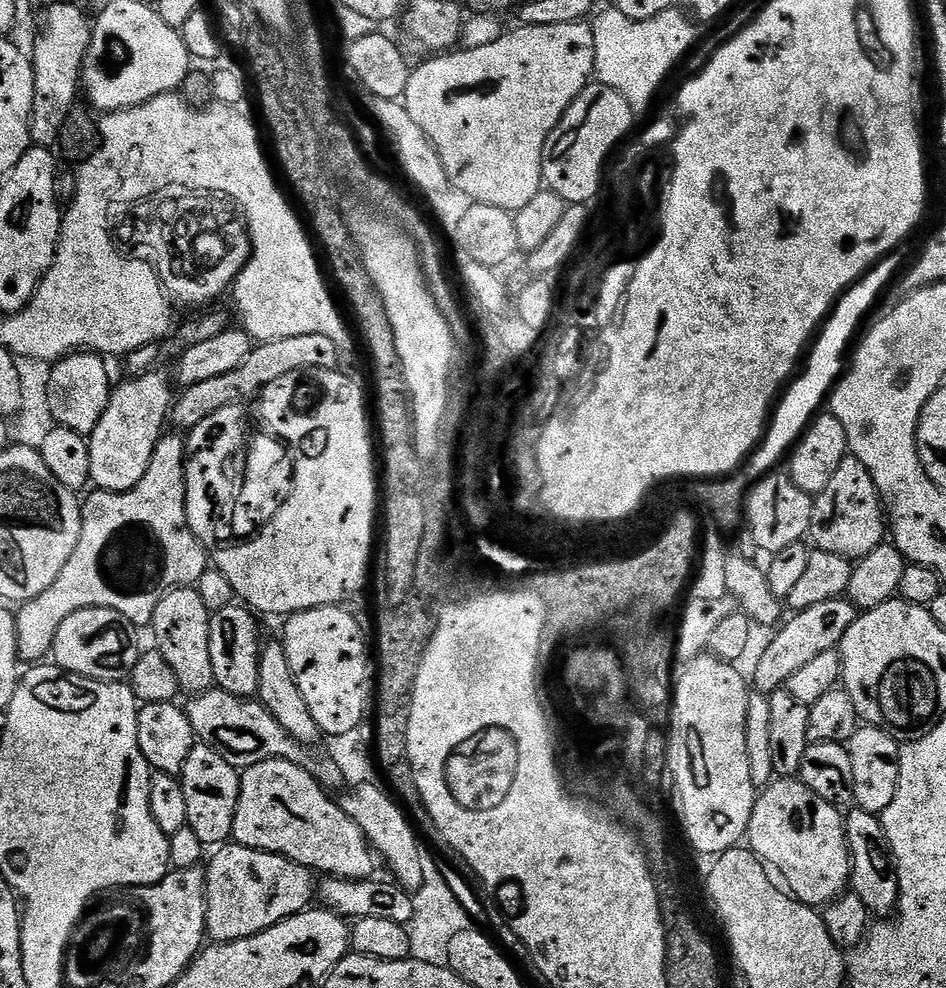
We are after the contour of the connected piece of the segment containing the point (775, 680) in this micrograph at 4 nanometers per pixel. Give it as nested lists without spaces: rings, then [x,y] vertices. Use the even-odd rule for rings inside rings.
[[[841,598],[810,606],[810,610],[795,613],[791,617],[793,620],[785,619],[779,629],[781,632],[765,646],[764,653],[756,664],[755,691],[771,694],[787,685],[790,674],[795,674],[801,666],[806,666],[806,662],[811,662],[817,654],[826,654],[826,650],[836,648],[846,630],[850,630],[850,626],[856,621],[857,615],[856,605],[847,598]]]

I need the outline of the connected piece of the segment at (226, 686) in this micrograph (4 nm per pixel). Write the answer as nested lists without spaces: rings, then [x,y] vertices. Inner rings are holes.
[[[235,603],[226,606],[226,610],[218,610],[210,616],[210,666],[215,687],[223,692],[229,692],[235,696],[252,698],[258,690],[258,662],[260,661],[260,628],[256,625],[257,617],[247,607],[237,606]]]

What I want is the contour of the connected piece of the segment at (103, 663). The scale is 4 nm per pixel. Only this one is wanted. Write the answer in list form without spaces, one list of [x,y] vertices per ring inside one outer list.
[[[87,608],[78,610],[58,626],[58,634],[52,643],[51,659],[57,668],[73,672],[91,680],[123,681],[131,677],[134,662],[142,651],[136,645],[134,626],[118,610]]]

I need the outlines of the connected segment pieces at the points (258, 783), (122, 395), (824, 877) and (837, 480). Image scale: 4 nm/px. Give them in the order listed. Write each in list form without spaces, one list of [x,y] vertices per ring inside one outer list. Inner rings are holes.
[[[267,760],[245,768],[232,840],[247,848],[284,856],[328,878],[368,880],[378,857],[358,825],[327,795],[331,796],[323,784],[289,760]]]
[[[160,376],[157,380],[152,380],[148,384],[148,388],[152,393],[148,393],[148,388],[143,384],[144,380],[140,378],[133,379],[132,389],[127,392],[126,389],[117,387],[114,392],[114,404],[120,408],[124,408],[117,414],[116,420],[113,418],[105,418],[98,422],[98,426],[92,431],[88,449],[90,450],[90,474],[92,475],[91,483],[97,489],[105,492],[129,492],[135,484],[146,474],[148,463],[152,457],[152,451],[155,450],[156,444],[160,441],[160,437],[166,428],[165,413],[170,408],[170,396],[168,400],[168,380],[164,376]],[[116,444],[116,452],[108,452],[108,448],[114,447]]]
[[[776,778],[757,795],[746,844],[769,869],[780,871],[779,879],[797,900],[823,906],[841,895],[852,879],[844,818],[837,805],[818,798],[799,778]]]
[[[850,454],[845,456],[842,466],[838,466],[838,470],[834,470],[834,475],[830,477],[826,490],[815,493],[808,536],[819,551],[838,554],[853,562],[859,562],[879,544],[885,543],[884,506],[874,486],[874,478],[870,478],[870,470],[866,470],[858,458]]]

